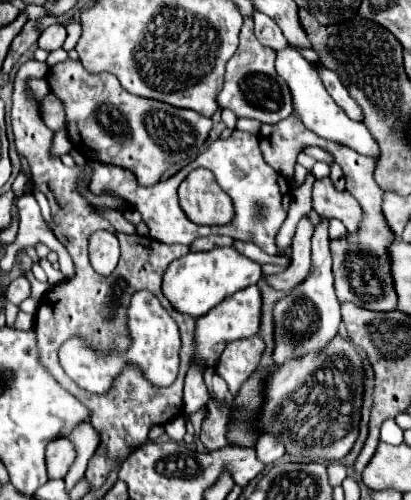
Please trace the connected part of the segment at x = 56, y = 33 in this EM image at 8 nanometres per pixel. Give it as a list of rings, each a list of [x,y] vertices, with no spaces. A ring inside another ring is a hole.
[[[53,24],[53,26],[49,26],[49,28],[45,28],[41,32],[37,44],[39,44],[39,48],[43,48],[47,52],[53,52],[53,50],[57,50],[57,48],[63,46],[65,38],[67,38],[65,26],[63,24]]]

